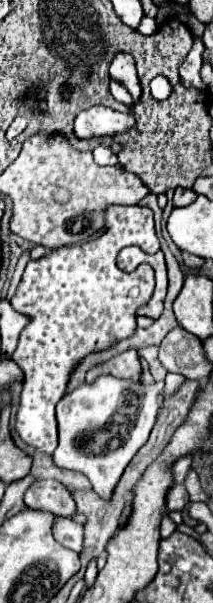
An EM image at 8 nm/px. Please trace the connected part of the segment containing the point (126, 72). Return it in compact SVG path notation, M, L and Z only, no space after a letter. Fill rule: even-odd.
M119 53L113 63L111 63L111 69L109 69L111 77L115 77L117 81L121 81L129 93L133 95L135 101L139 101L141 97L141 85L139 85L139 79L137 79L137 71L135 71L135 61L129 53Z

